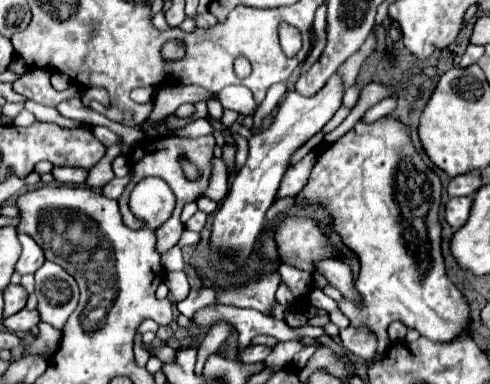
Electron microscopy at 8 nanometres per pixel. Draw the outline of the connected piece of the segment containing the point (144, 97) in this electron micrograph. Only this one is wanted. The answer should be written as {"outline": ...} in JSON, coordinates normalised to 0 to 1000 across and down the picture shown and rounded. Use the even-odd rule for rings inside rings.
{"outline":[[[276,229],[267,240],[267,255],[276,266],[308,266],[308,260],[316,260],[316,250],[320,250],[320,240],[312,229]]]}

